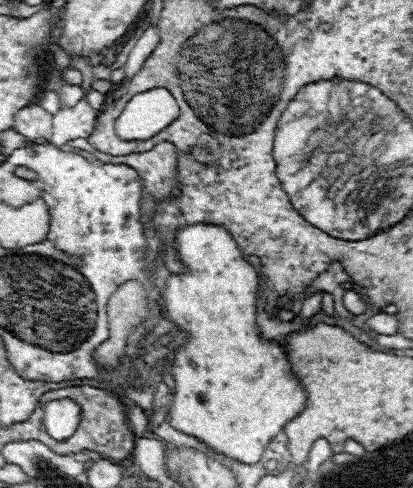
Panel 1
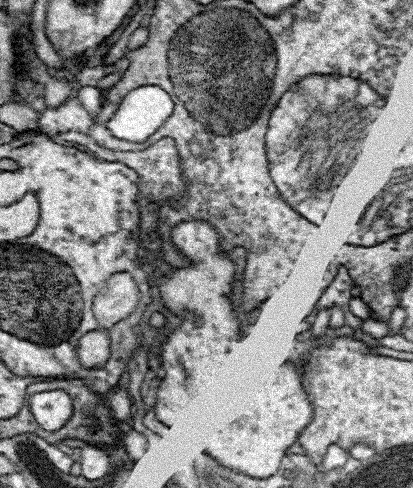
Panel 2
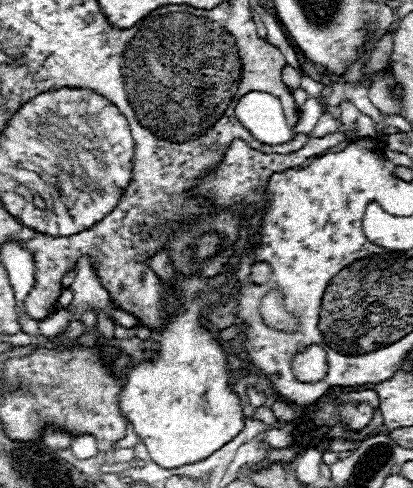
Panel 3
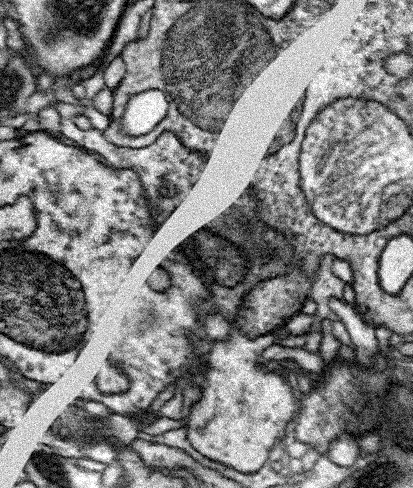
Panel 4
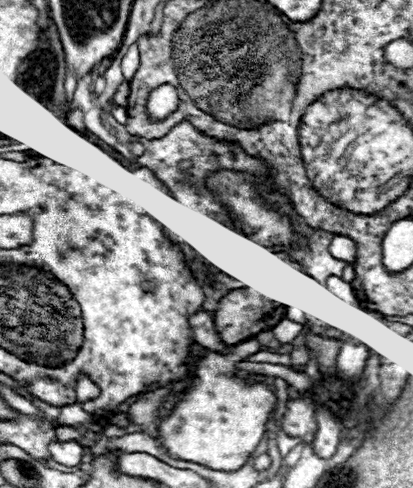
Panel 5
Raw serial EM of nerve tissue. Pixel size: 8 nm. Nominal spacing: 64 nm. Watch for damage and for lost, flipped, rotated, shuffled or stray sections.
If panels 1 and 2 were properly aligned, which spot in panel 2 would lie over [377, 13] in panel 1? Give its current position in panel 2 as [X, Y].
[363, 3]

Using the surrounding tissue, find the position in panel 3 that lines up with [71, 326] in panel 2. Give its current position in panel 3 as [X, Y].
[328, 335]

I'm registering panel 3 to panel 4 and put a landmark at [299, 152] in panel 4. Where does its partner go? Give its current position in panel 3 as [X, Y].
[129, 141]

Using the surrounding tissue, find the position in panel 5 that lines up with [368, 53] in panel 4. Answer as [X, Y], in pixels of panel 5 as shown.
[369, 41]

